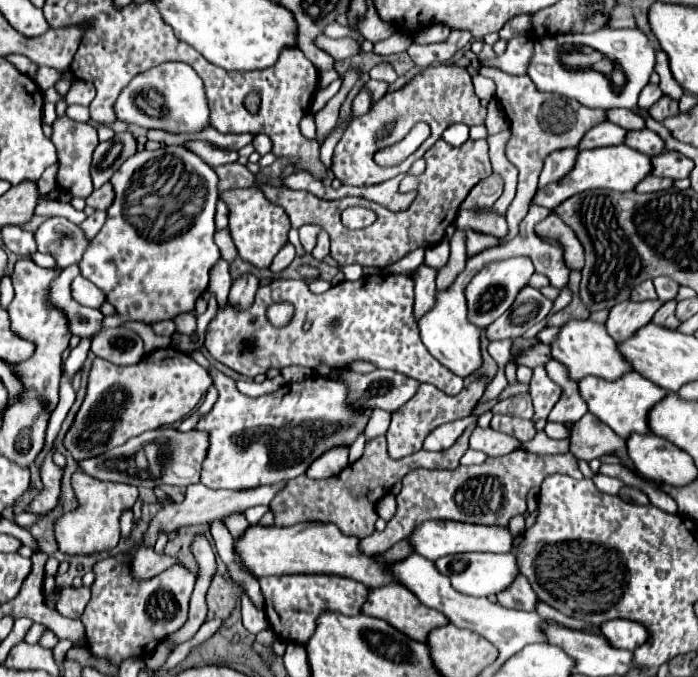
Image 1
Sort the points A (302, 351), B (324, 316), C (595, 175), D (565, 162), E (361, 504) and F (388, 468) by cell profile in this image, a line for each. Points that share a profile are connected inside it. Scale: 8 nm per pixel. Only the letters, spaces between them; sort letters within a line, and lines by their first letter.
A B
C
D
E F

